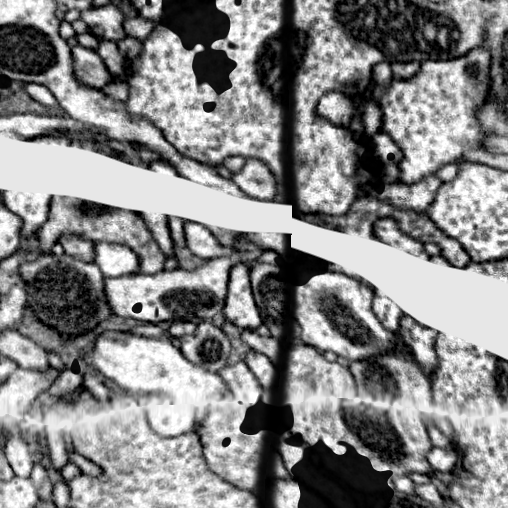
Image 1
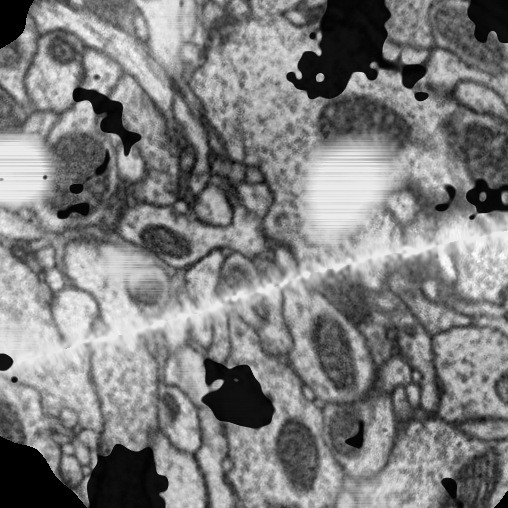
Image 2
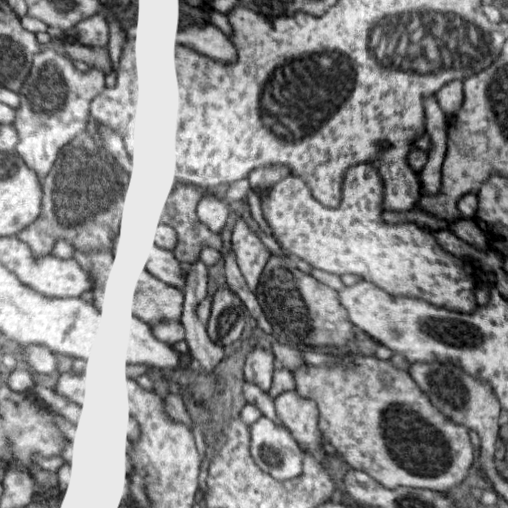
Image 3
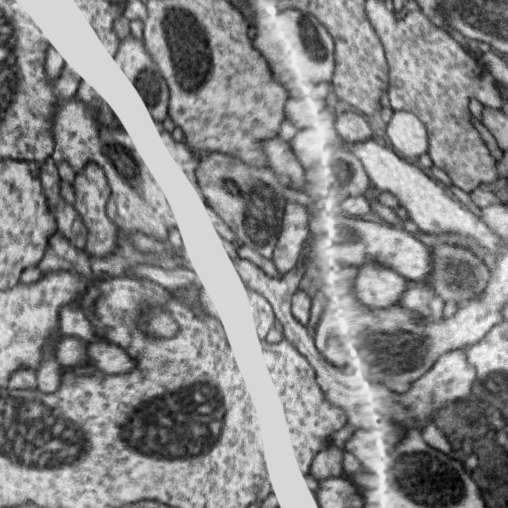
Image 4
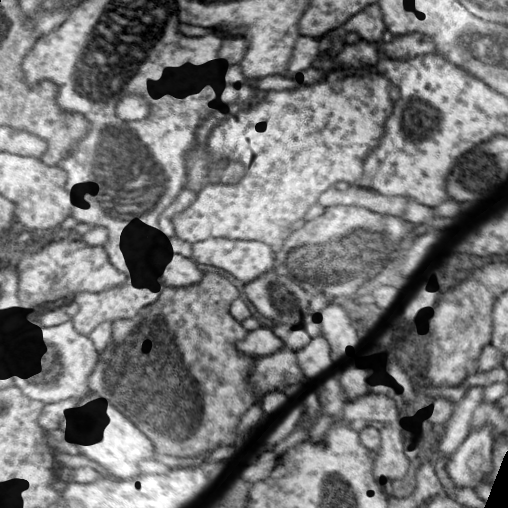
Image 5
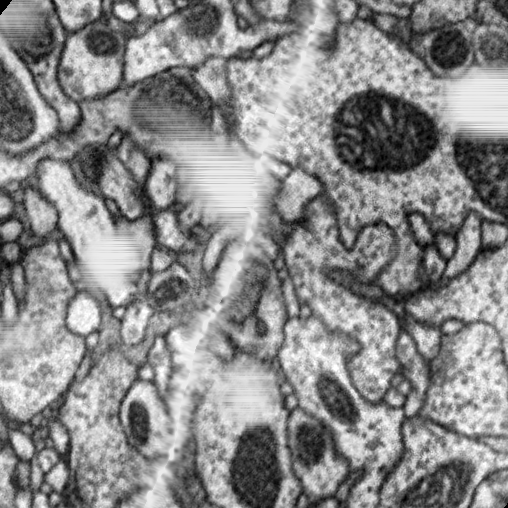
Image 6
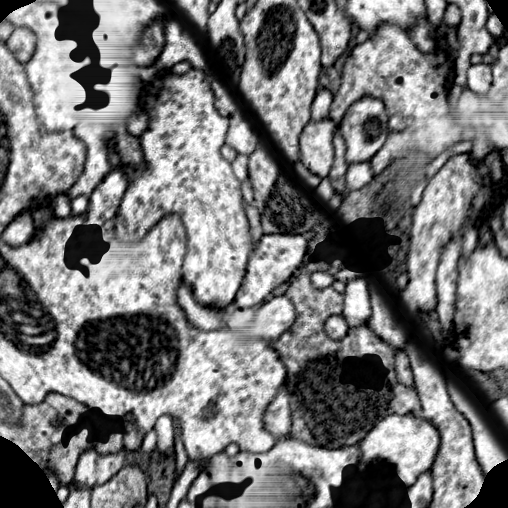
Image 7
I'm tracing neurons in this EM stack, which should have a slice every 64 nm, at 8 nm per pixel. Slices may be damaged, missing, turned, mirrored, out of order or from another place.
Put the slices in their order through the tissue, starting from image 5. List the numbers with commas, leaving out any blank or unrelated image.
5, 7, 3, 6, 4, 1, 2

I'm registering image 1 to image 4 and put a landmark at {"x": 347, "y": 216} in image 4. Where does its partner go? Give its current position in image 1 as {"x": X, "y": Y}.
{"x": 187, "y": 316}

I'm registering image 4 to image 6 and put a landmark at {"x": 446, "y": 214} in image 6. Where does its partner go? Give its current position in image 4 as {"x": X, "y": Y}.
{"x": 76, "y": 376}

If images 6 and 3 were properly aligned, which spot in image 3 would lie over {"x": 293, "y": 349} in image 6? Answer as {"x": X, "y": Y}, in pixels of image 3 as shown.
{"x": 361, "y": 313}

